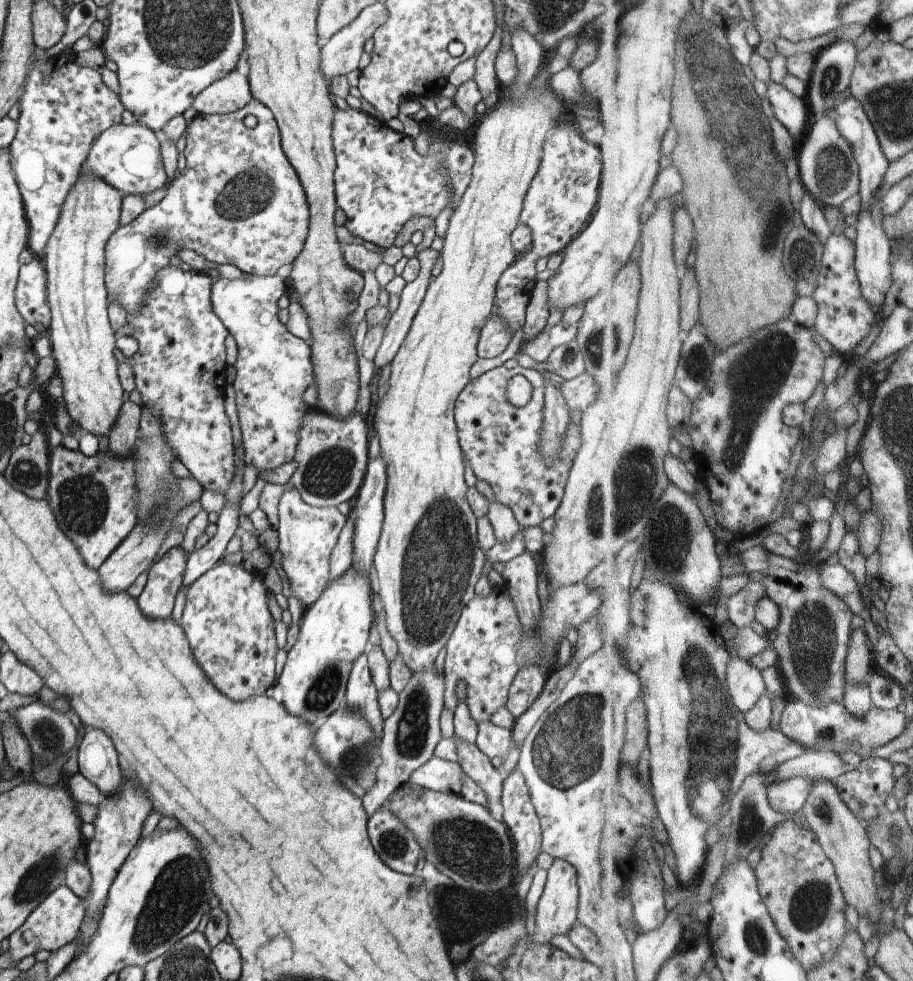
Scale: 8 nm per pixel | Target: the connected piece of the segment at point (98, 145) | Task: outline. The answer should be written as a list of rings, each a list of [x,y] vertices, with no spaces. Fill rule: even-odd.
[[[120,123],[104,130],[90,146],[90,152],[80,168],[84,178],[94,176],[102,178],[106,184],[124,194],[146,196],[167,186],[168,178],[160,152],[161,134],[140,126],[138,123],[125,125]]]

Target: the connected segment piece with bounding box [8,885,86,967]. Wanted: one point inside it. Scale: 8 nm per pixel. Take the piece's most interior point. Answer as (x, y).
(56, 922)

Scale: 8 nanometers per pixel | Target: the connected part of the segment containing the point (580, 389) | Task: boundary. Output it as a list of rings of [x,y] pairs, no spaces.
[[[588,373],[567,380],[559,388],[568,408],[570,408],[571,415],[575,418],[581,417],[600,395],[600,388],[596,384],[596,378]]]

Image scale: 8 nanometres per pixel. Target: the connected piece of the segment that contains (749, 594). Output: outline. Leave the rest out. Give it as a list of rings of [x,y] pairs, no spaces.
[[[762,581],[753,582],[736,596],[726,600],[729,619],[738,628],[749,626],[757,620],[758,604],[766,597],[768,597],[768,586]]]

